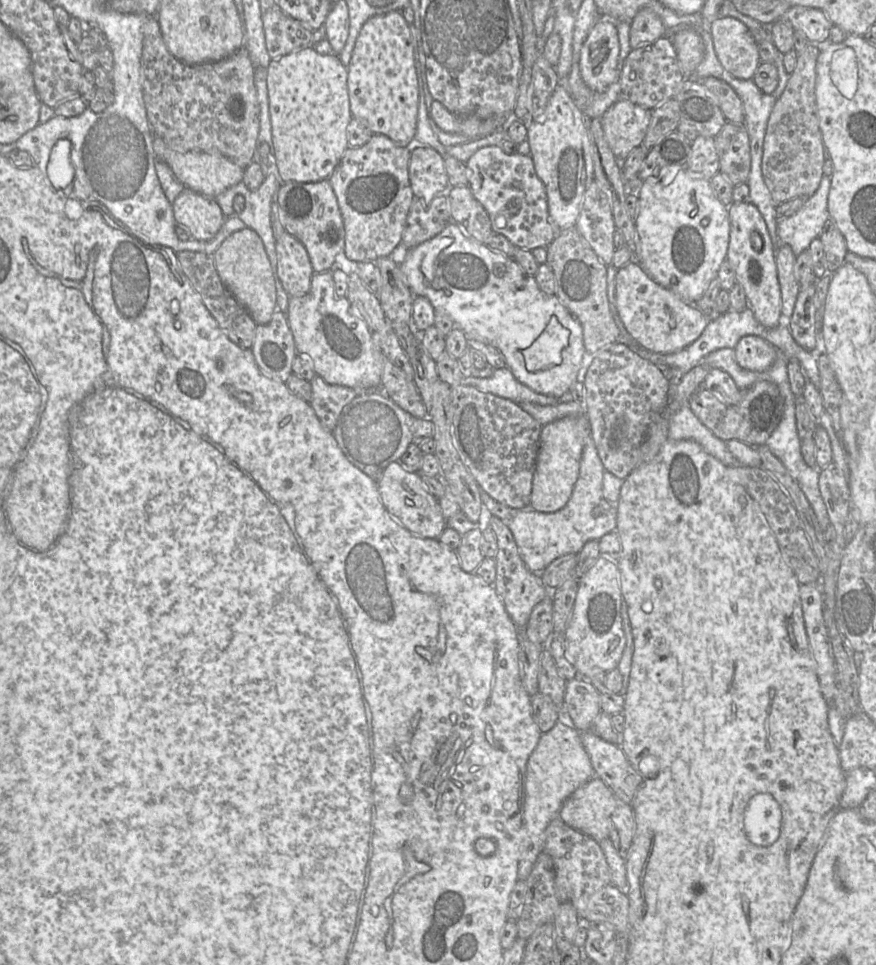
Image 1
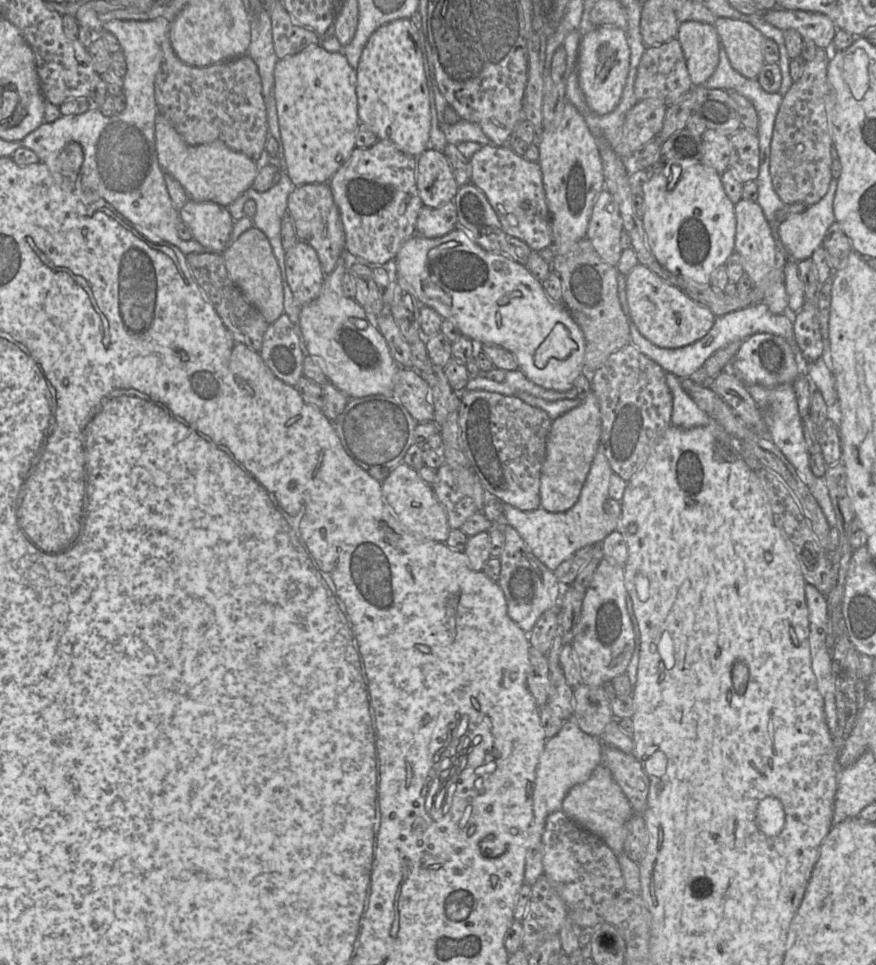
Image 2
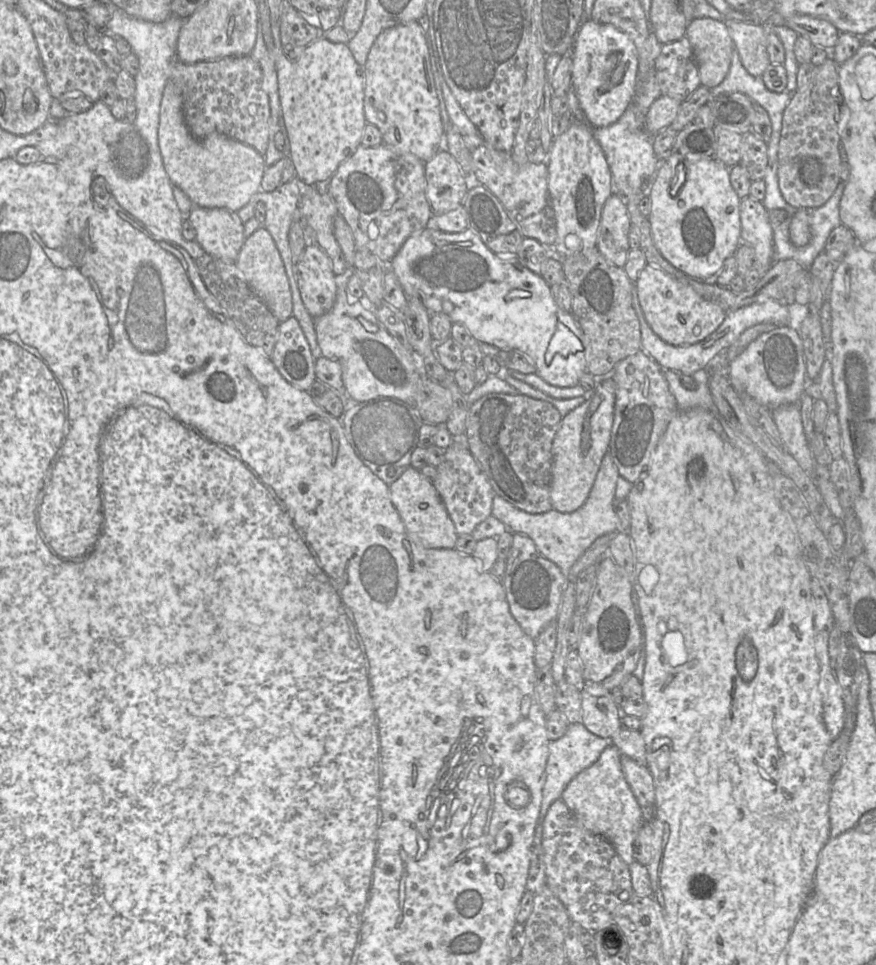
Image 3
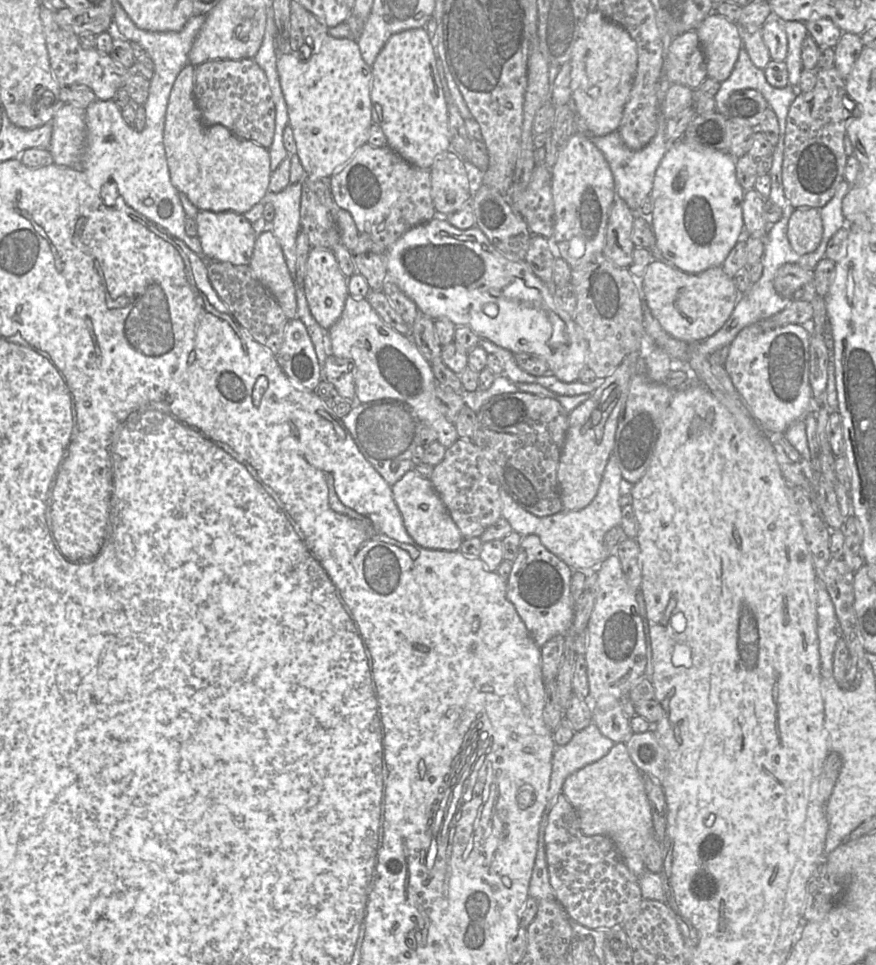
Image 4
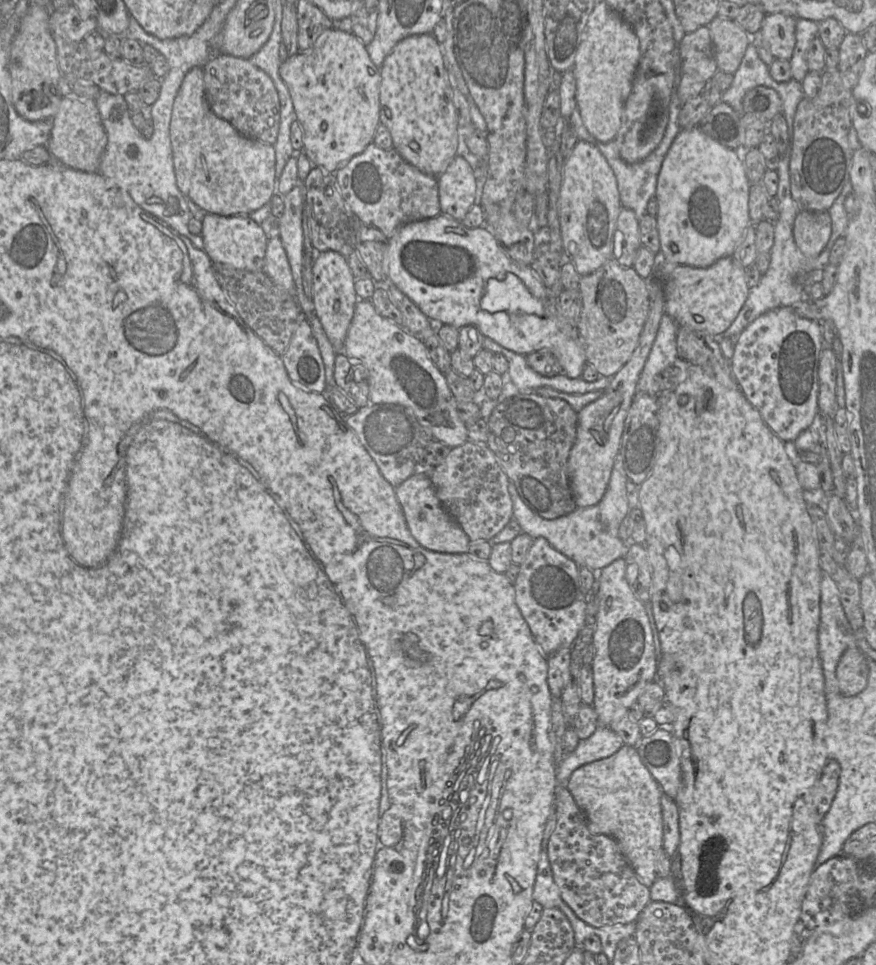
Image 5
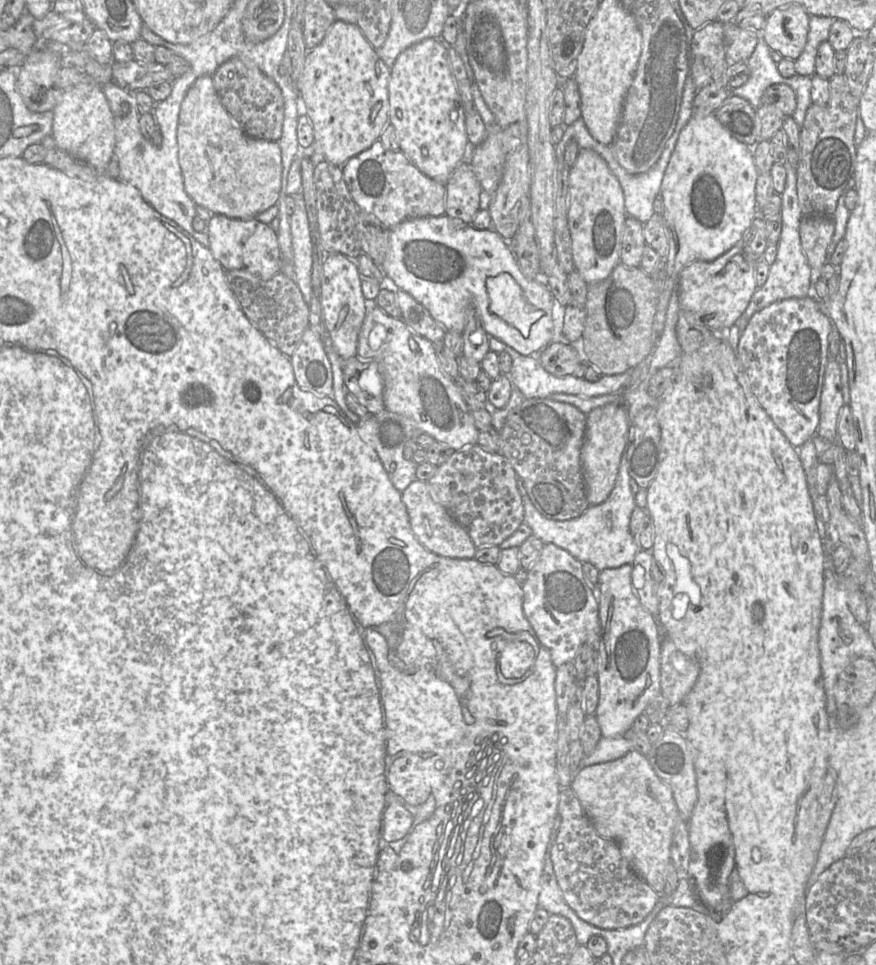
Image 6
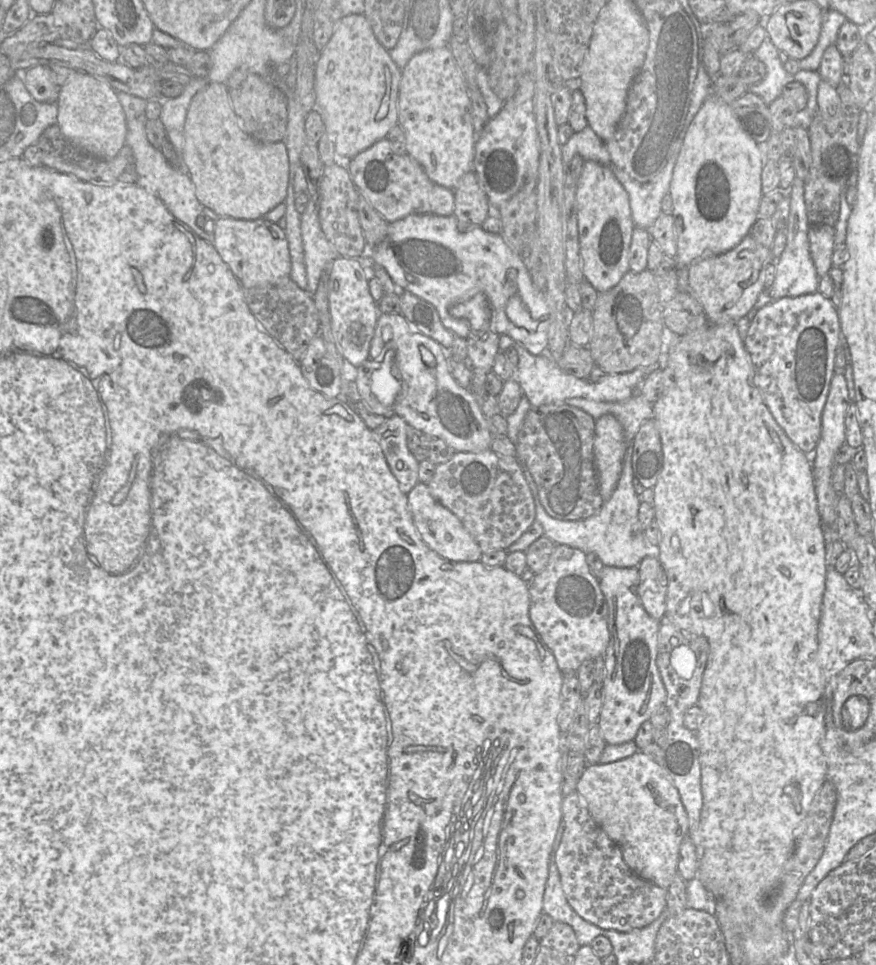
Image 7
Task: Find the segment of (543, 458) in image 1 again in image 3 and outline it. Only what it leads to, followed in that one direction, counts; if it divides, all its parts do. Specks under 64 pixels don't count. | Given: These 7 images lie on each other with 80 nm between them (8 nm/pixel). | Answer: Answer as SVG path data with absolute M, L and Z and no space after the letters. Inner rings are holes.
M606 377L590 391L591 395L587 400L562 417L561 424L552 442L553 459L550 500L552 509L563 513L574 512L584 504L593 486L602 459L609 450L611 429L614 421L616 385L612 377Z

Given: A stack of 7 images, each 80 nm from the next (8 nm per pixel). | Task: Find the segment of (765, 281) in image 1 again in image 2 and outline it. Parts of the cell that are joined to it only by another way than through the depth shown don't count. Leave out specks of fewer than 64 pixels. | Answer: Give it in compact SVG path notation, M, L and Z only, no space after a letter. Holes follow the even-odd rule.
M740 200L734 204L736 218L736 234L734 252L740 256L745 274L752 280L754 288L761 288L763 300L773 314L782 314L788 307L788 295L784 285L784 263L779 263L777 249L770 224L766 220L761 207L753 201Z

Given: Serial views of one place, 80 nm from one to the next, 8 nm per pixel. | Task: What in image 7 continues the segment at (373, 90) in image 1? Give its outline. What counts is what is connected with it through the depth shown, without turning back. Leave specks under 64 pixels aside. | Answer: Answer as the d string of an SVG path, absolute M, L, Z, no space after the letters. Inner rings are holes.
M449 46L415 54L401 70L398 91L398 124L406 134L406 150L434 183L454 190L460 178L473 170L477 136L472 122L472 103L462 72Z

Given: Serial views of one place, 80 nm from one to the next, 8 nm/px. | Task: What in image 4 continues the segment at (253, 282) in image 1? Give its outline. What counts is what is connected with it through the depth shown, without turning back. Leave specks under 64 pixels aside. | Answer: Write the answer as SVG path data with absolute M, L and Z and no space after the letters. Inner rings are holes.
M265 231L257 236L248 266L288 319L298 317L294 282L282 248L272 232Z

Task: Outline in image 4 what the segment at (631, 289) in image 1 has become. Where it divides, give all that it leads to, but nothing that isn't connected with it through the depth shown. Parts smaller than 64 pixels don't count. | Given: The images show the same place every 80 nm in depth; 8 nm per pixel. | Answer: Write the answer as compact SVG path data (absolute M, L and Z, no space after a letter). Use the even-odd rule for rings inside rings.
M655 258L646 268L642 288L647 306L661 328L676 340L698 343L719 331L740 297L733 277L729 277L721 266L701 273L687 273L671 262Z

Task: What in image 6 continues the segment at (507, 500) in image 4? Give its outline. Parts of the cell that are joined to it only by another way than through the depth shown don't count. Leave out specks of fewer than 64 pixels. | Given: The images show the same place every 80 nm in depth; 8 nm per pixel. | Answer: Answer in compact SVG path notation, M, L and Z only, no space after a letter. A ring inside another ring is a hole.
M625 447L615 485L608 498L602 503L589 506L576 518L559 521L546 518L538 512L529 499L523 481L517 477L517 487L524 506L524 523L531 528L532 535L544 543L553 543L568 551L582 563L593 564L600 571L630 564L642 548L638 544L638 536L633 536L629 530L630 517L636 507L635 494L631 491L629 480Z

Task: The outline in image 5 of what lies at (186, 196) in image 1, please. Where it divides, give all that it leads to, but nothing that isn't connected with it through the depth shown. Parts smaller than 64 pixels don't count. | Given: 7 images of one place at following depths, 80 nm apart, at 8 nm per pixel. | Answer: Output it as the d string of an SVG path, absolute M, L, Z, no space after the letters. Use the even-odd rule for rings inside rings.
M207 213L202 220L204 251L214 263L247 271L262 271L268 236L249 215L222 216Z

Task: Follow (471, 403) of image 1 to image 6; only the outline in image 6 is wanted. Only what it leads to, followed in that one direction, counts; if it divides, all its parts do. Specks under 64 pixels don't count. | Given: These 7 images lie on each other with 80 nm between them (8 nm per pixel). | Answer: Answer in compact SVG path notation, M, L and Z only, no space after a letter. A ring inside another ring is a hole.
M525 398L499 431L499 453L506 457L525 486L529 499L540 514L553 520L570 520L580 516L590 504L587 500L580 453L585 440L587 415L577 407L549 398Z

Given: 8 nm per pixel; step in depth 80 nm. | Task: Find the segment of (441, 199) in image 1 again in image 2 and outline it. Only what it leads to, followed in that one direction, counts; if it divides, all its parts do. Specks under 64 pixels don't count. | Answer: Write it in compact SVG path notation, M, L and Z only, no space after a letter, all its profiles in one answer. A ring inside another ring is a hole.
M448 202L437 208L423 206L417 218L415 235L438 238L457 227L457 211L454 202Z

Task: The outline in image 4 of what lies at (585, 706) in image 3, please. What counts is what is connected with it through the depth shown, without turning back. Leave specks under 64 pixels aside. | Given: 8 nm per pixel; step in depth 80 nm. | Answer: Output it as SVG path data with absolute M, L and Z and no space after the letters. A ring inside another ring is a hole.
M620 705L608 710L593 708L593 723L614 743L625 743L634 733L630 719L624 714Z

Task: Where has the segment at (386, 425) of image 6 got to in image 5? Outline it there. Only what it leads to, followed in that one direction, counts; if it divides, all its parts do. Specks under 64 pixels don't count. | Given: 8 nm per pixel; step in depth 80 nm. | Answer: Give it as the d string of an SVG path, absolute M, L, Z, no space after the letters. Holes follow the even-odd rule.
M369 403L350 415L346 423L353 429L382 476L393 488L414 474L414 452L419 446L418 436L422 427L408 409L395 404Z

